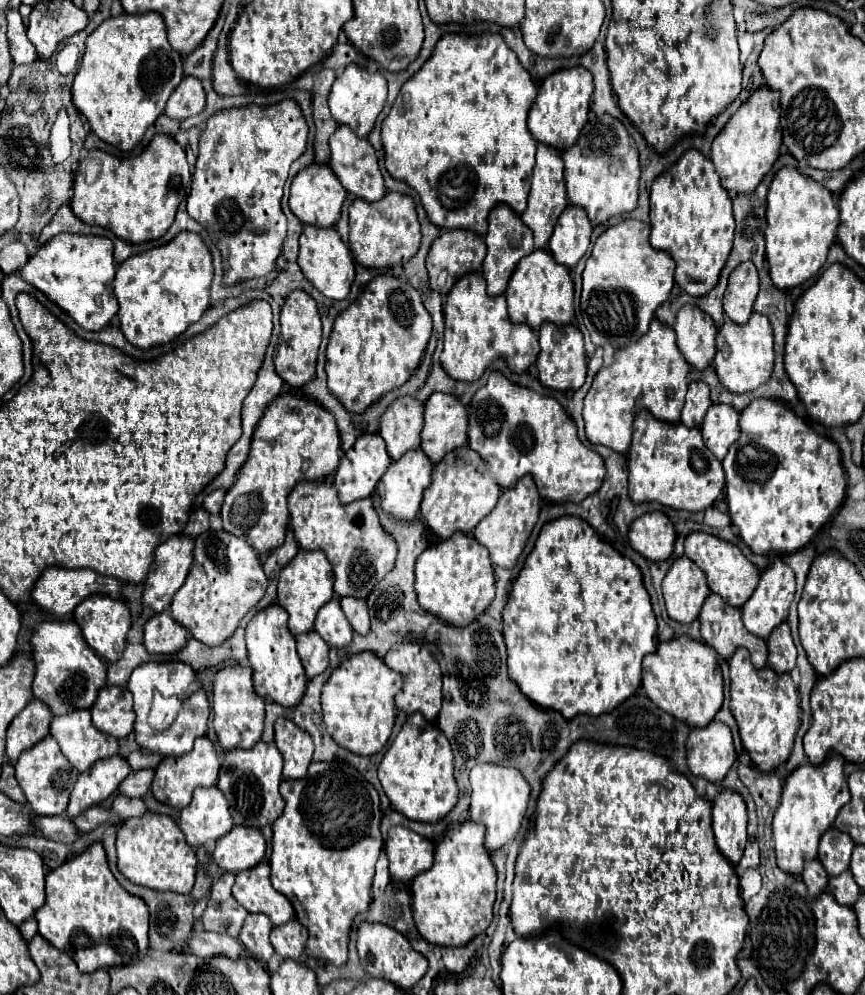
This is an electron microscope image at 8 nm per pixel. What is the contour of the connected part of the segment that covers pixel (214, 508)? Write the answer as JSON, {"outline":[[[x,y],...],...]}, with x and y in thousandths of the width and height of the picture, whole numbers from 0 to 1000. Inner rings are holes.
{"outline":[[[251,491],[251,493],[246,493],[244,497],[239,497],[237,499],[237,512],[244,516],[244,518],[253,518],[253,514],[255,514],[255,508],[258,508],[258,502],[260,502],[260,493],[258,491]]]}

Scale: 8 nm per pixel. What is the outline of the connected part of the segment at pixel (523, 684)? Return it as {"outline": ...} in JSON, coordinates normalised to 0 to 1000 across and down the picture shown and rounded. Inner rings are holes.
{"outline":[[[646,520],[646,522],[635,524],[625,532],[625,538],[623,538],[614,558],[609,560],[607,570],[602,572],[600,580],[593,586],[588,604],[582,612],[582,624],[584,624],[582,640],[584,640],[584,648],[586,648],[586,658],[588,658],[588,682],[600,688],[600,692],[605,694],[605,698],[609,698],[609,703],[621,707],[623,711],[646,715],[653,723],[662,723],[665,719],[672,719],[672,717],[686,719],[686,721],[692,721],[697,717],[706,717],[716,707],[727,703],[739,692],[739,688],[741,688],[741,662],[748,656],[760,652],[760,640],[757,640],[760,638],[760,624],[757,624],[757,616],[753,612],[753,602],[750,602],[750,596],[743,588],[739,570],[729,562],[716,558],[704,546],[695,544],[692,538],[688,536],[688,532],[679,524],[667,522],[667,520]]]}

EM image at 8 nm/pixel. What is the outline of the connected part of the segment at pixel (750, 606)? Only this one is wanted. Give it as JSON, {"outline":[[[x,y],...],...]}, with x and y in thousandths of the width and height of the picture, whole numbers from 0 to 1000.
{"outline":[[[903,562],[894,564],[882,576],[880,576],[880,582],[877,582],[877,588],[873,592],[873,596],[868,598],[868,602],[857,610],[857,614],[861,614],[861,630],[866,636],[880,640],[880,642],[887,642],[891,638],[891,634],[910,624],[910,618],[912,618],[912,608],[917,604],[917,598],[919,598],[919,576],[914,570],[910,570]]]}

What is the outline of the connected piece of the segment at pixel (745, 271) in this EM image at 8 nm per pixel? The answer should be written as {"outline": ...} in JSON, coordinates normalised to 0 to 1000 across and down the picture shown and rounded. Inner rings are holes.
{"outline":[[[861,262],[843,278],[843,286],[836,298],[838,317],[852,327],[864,325],[866,317],[871,315],[875,292],[877,292],[875,270],[868,262]]]}

